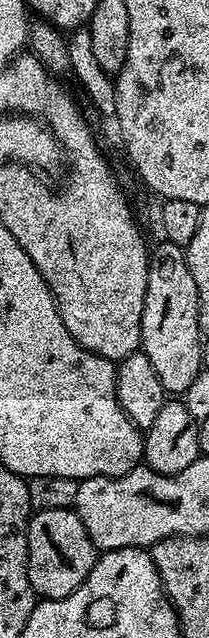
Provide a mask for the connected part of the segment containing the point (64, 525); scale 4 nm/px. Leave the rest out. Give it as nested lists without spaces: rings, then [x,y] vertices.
[[[74,507],[61,510],[41,510],[27,521],[27,573],[36,597],[45,600],[64,600],[93,570],[97,559],[95,543],[85,530],[85,522]]]

